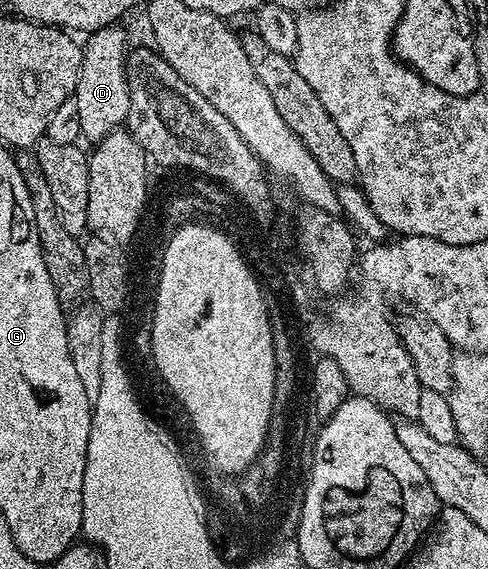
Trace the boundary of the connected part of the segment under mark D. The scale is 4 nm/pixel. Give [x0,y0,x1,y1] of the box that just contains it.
[75,25,129,144]

